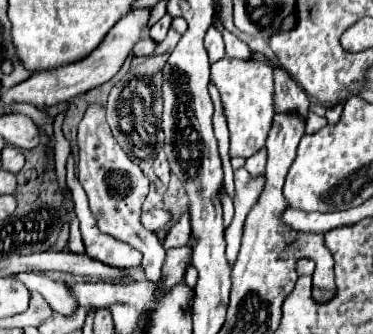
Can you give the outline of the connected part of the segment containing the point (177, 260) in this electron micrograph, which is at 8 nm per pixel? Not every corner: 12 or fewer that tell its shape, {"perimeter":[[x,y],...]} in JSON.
{"perimeter":[[189,245],[167,249],[157,287],[169,291],[181,283]]}

